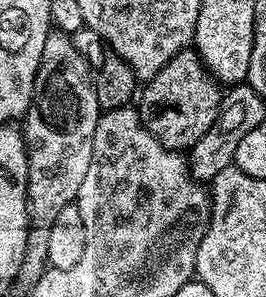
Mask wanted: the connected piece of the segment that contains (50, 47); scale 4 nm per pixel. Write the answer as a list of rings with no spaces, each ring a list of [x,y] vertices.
[[[53,30],[45,38],[33,108],[43,115],[43,120],[26,121],[27,211],[54,214],[66,204],[73,204],[81,190],[89,162],[93,162],[93,130],[97,130],[101,115],[90,65],[66,32]]]

